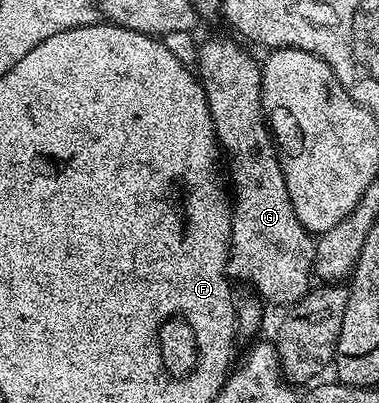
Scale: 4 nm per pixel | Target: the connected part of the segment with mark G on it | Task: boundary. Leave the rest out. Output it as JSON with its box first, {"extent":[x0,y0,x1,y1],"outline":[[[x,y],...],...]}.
{"extent":[196,38,315,304],"outline":[[[210,38],[198,50],[198,70],[196,66],[196,74],[202,84],[202,90],[206,94],[206,103],[210,109],[212,116],[212,124],[214,125],[214,136],[218,140],[221,153],[224,155],[224,162],[230,165],[230,182],[234,185],[234,194],[232,190],[232,213],[230,216],[230,259],[226,265],[226,273],[230,275],[235,283],[247,282],[252,289],[255,290],[259,299],[267,298],[270,302],[286,302],[285,304],[293,304],[299,302],[304,297],[306,291],[312,286],[312,271],[314,269],[314,244],[315,239],[310,231],[306,230],[298,220],[296,214],[292,212],[292,202],[288,196],[288,186],[284,180],[284,172],[282,171],[282,160],[278,156],[278,148],[274,145],[273,137],[266,120],[266,111],[262,108],[262,68],[259,59],[254,59],[245,45],[237,46],[233,42],[235,39],[230,38]]]}

